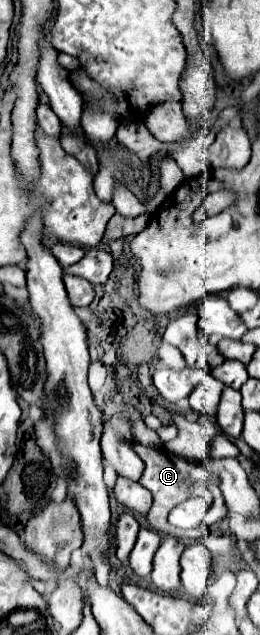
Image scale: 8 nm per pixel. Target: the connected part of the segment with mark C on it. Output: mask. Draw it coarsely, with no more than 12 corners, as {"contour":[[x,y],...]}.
{"contour":[[134,442],[154,496],[152,530],[180,540],[198,532],[168,524],[186,498],[224,497],[217,476],[200,463]]}

